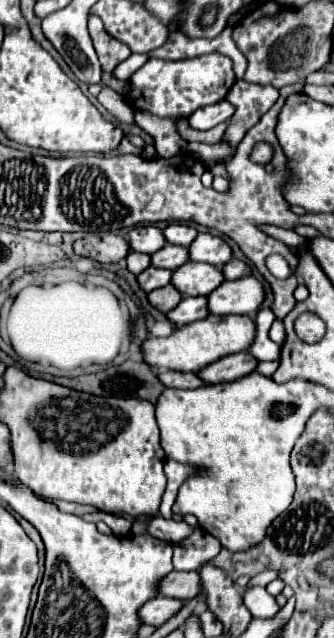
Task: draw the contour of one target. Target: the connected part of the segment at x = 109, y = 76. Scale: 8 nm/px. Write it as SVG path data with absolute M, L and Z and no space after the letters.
M92 16L88 20L88 32L94 44L94 50L98 54L98 60L102 64L102 81L105 86L118 90L118 94L126 94L130 90L130 83L128 81L120 81L114 78L112 71L122 60L126 60L130 56L128 46L120 44L118 40L112 40L112 36L108 36L104 32L104 26L100 24L100 20L96 16Z

